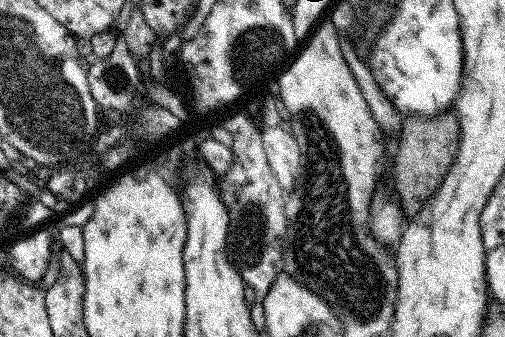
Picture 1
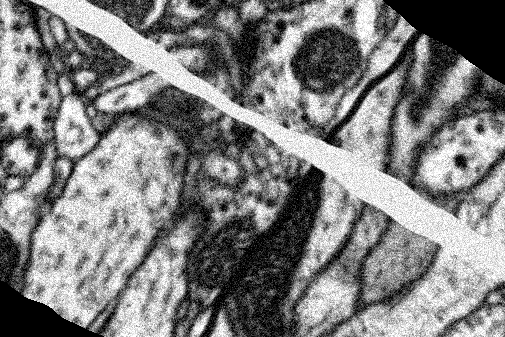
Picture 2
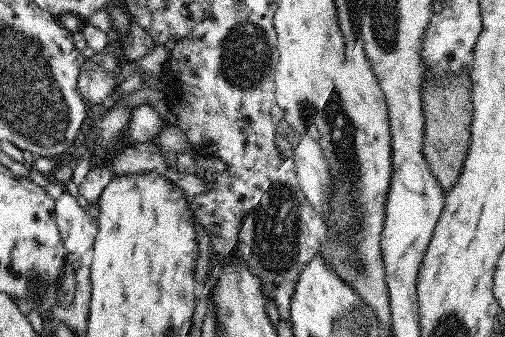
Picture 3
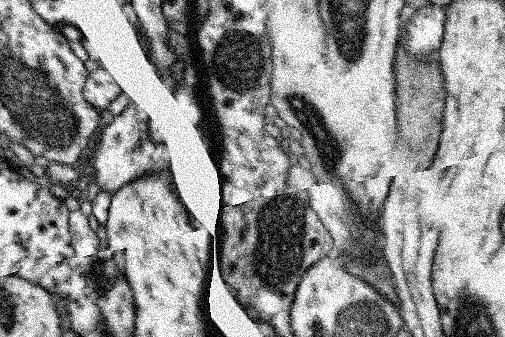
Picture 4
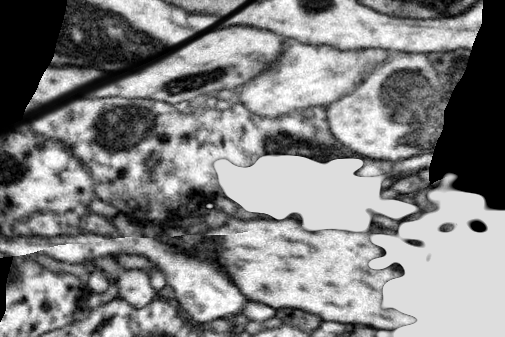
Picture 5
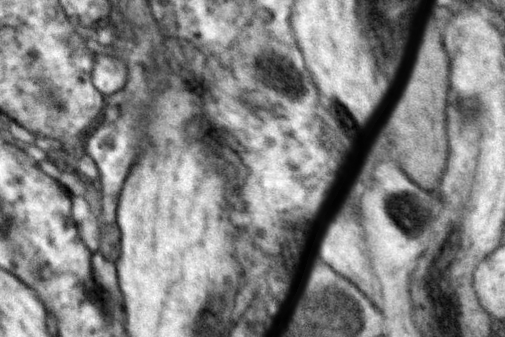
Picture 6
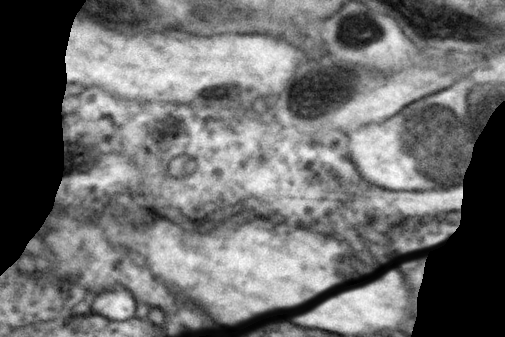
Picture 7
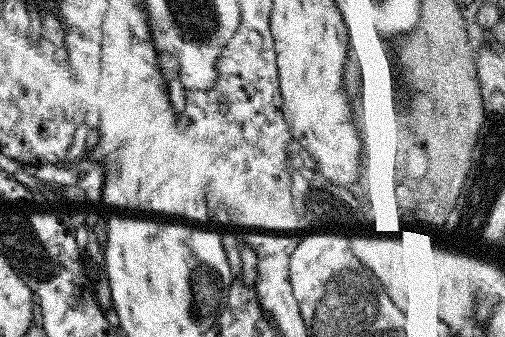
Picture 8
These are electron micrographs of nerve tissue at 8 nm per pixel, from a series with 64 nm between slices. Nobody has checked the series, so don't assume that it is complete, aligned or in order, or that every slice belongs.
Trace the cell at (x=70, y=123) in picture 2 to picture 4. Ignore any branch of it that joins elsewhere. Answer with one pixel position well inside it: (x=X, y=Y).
(x=86, y=241)

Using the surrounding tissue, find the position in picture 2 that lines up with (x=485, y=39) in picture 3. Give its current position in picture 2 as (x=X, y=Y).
(x=499, y=167)

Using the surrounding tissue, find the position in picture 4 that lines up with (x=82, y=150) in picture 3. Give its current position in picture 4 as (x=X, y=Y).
(x=93, y=158)

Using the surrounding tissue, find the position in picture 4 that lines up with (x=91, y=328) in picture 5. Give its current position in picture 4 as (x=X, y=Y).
(x=47, y=46)

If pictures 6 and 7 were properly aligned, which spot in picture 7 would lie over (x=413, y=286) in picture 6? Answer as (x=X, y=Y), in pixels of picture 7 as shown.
(x=430, y=51)

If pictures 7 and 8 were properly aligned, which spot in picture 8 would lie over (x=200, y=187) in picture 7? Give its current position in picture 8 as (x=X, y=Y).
(x=206, y=124)

